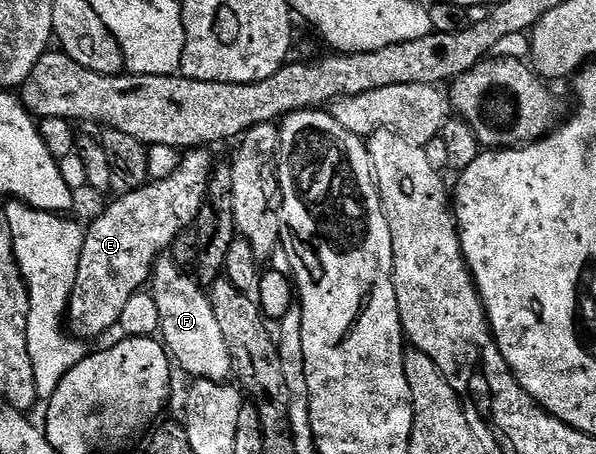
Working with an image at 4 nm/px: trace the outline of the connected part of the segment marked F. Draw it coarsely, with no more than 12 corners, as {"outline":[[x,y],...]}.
{"outline":[[154,265],[160,339],[190,378],[225,381],[228,346],[203,285]]}

